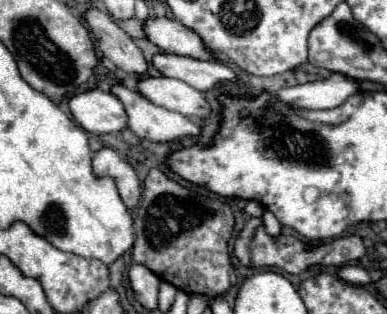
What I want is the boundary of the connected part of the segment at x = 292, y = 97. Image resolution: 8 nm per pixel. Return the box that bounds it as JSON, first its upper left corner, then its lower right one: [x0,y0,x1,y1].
[277,73,359,109]

